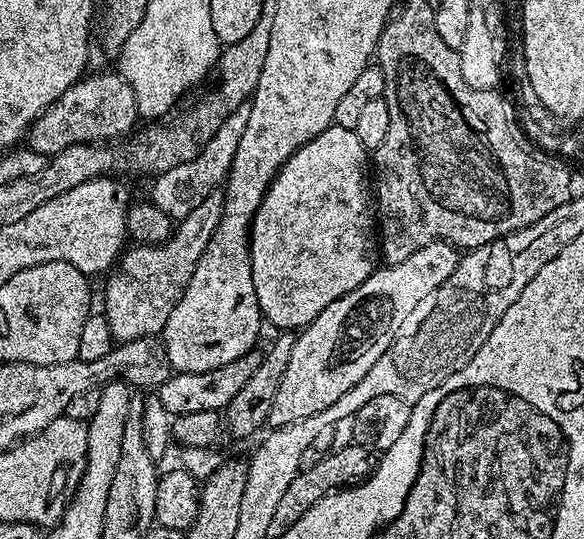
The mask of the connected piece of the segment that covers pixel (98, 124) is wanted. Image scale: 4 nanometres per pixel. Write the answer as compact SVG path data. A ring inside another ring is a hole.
M118 72L89 73L50 104L28 127L27 149L49 156L74 144L112 144L137 129L140 113L134 88Z

